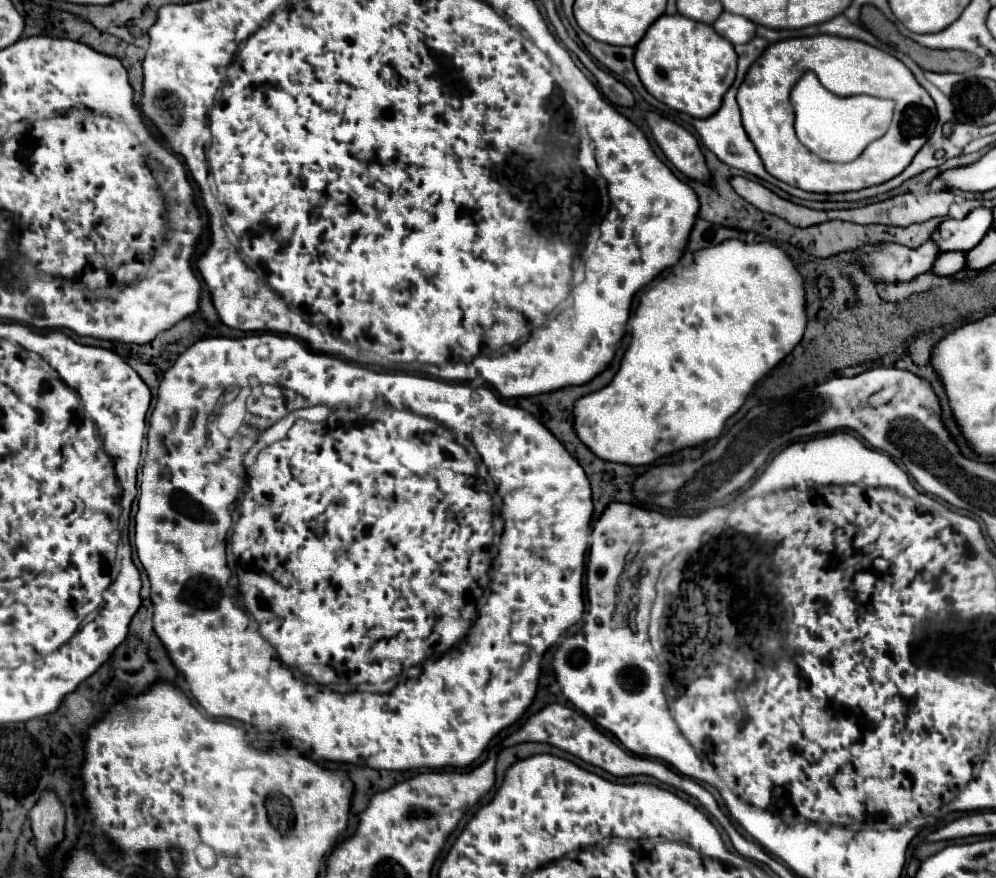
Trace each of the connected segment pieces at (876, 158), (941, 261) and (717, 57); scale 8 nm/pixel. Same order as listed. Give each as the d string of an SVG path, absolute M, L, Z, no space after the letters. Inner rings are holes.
M829 34L789 38L771 44L747 70L745 80L741 82L737 92L737 104L743 118L743 128L755 144L765 170L777 180L783 180L785 184L807 192L833 194L863 190L867 186L883 184L895 178L909 166L909 162L933 134L937 124L933 98L915 80L911 70L907 70L901 60L865 42ZM807 70L813 70L821 84L837 96L869 94L877 98L895 100L895 118L891 130L883 138L871 142L859 158L847 164L825 162L813 152L805 150L793 130L793 108L789 104L789 92Z
M943 252L935 260L935 266L931 268L931 274L943 274L943 276L953 276L965 266L965 252Z
M663 14L659 20L655 20L651 24L651 28L643 36L643 40L637 44L635 68L637 68L637 74L643 82L643 86L647 88L647 92L651 96L655 96L659 102L663 102L665 106L669 106L677 112L689 114L693 118L709 118L711 114L715 114L715 110L719 110L723 94L731 88L731 84L735 80L737 54L735 54L735 48L731 46L731 42L727 42L727 38L715 34L713 26L695 22L691 18L683 18L681 14L675 14L675 16Z

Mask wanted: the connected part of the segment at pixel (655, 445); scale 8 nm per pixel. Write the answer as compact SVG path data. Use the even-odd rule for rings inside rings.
M727 240L719 246L711 246L711 248L705 248L705 250L697 252L693 264L681 268L677 276L669 276L669 278L657 282L653 288L649 288L641 296L639 308L629 322L631 324L631 344L629 344L629 348L627 348L627 352L621 360L621 368L619 368L617 376L613 378L613 382L609 386L601 388L601 390L597 390L589 396L583 396L583 398L579 398L579 402L575 402L575 430L577 430L577 436L599 458L609 460L609 462L629 464L629 466L649 466L657 458L661 458L665 454L671 454L679 448L695 446L695 444L701 444L705 440L717 438L721 434L727 418L733 416L743 406L743 402L745 402L747 394L751 392L751 388L755 386L755 382L761 380L771 368L775 368L781 362L781 358L785 358L801 342L803 332L805 332L805 324L807 324L807 314L805 314L803 304L805 304L803 278L795 270L791 258L769 242L745 244L745 242L739 242L739 240Z

